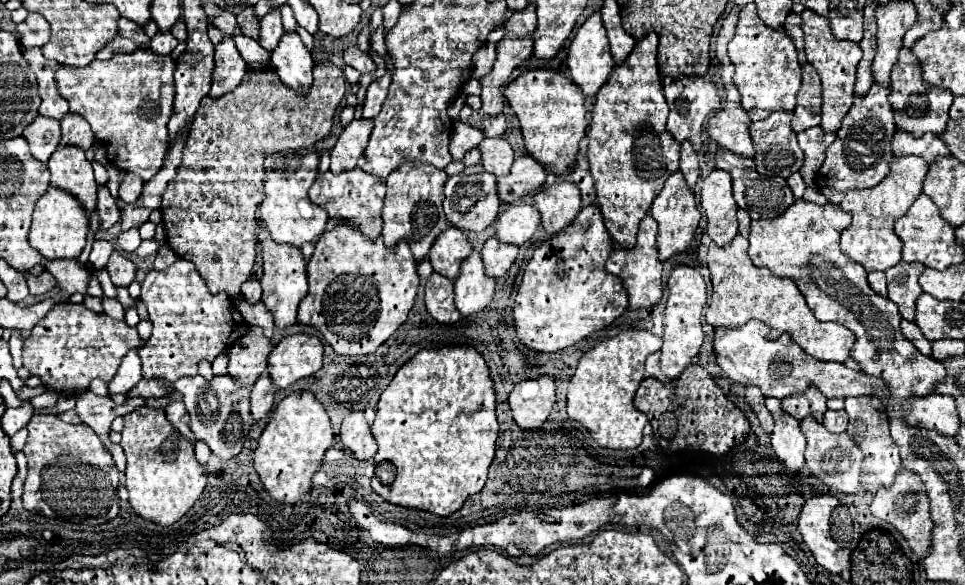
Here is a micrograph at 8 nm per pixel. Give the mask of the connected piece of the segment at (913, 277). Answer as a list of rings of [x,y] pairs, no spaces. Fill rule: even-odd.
[[[898,262],[884,272],[888,280],[888,298],[898,306],[904,320],[914,320],[914,302],[922,294],[922,288],[918,284],[922,270],[924,266],[920,264]]]

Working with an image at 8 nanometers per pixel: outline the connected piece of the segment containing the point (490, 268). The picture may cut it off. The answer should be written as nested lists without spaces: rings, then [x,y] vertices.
[[[492,236],[490,240],[486,240],[482,248],[482,262],[486,276],[494,280],[502,278],[514,264],[516,256],[518,256],[518,246],[504,246],[502,242],[496,242],[496,236]]]

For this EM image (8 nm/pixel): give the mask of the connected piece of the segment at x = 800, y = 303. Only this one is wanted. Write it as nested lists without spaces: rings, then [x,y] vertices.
[[[740,234],[724,248],[710,246],[708,250],[708,268],[712,280],[712,298],[706,312],[706,322],[714,328],[720,326],[740,326],[748,320],[764,322],[772,334],[778,338],[780,334],[790,334],[792,340],[816,360],[834,360],[844,362],[850,356],[850,348],[854,346],[854,334],[846,326],[838,326],[834,322],[820,322],[814,318],[806,300],[802,298],[796,284],[788,278],[776,278],[772,272],[764,268],[752,266],[752,260],[746,254],[748,240]]]

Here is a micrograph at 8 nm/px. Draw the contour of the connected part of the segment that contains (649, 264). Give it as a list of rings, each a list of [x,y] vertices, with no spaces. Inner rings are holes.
[[[650,214],[640,222],[636,246],[632,250],[624,250],[624,248],[616,246],[616,250],[606,260],[606,270],[622,280],[622,286],[628,292],[632,310],[652,308],[660,302],[660,298],[662,298],[662,264],[656,260],[656,224]]]

